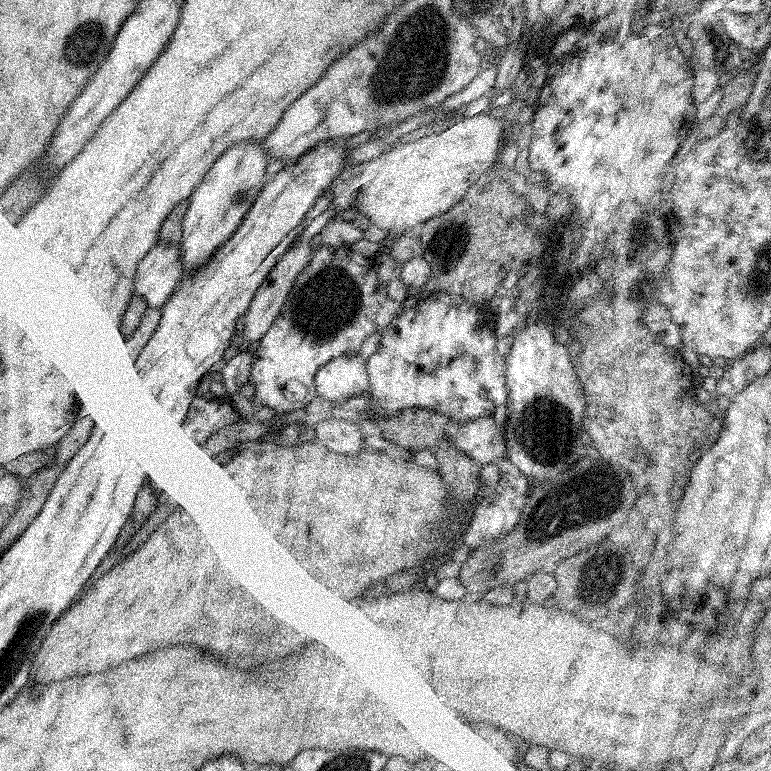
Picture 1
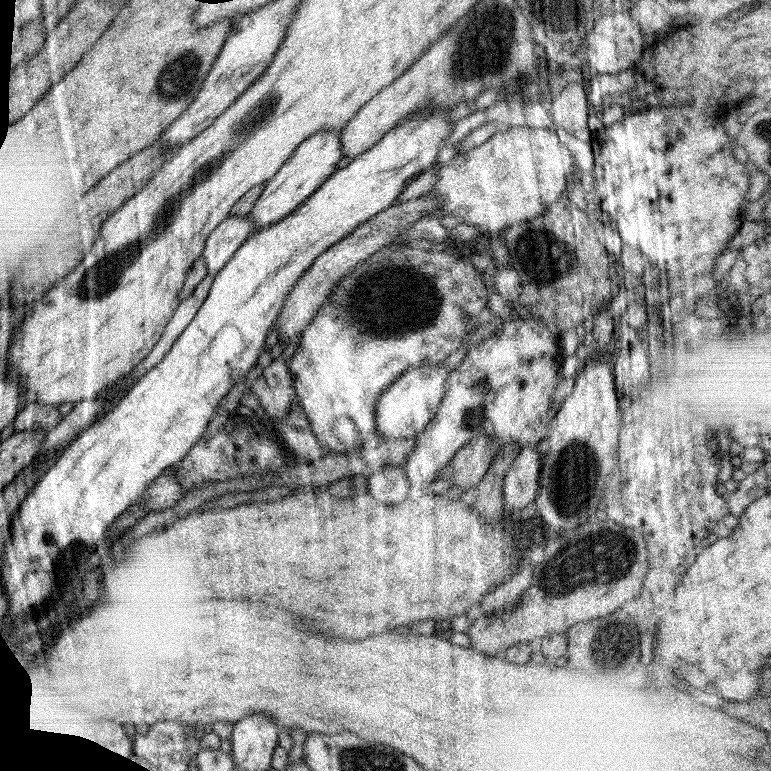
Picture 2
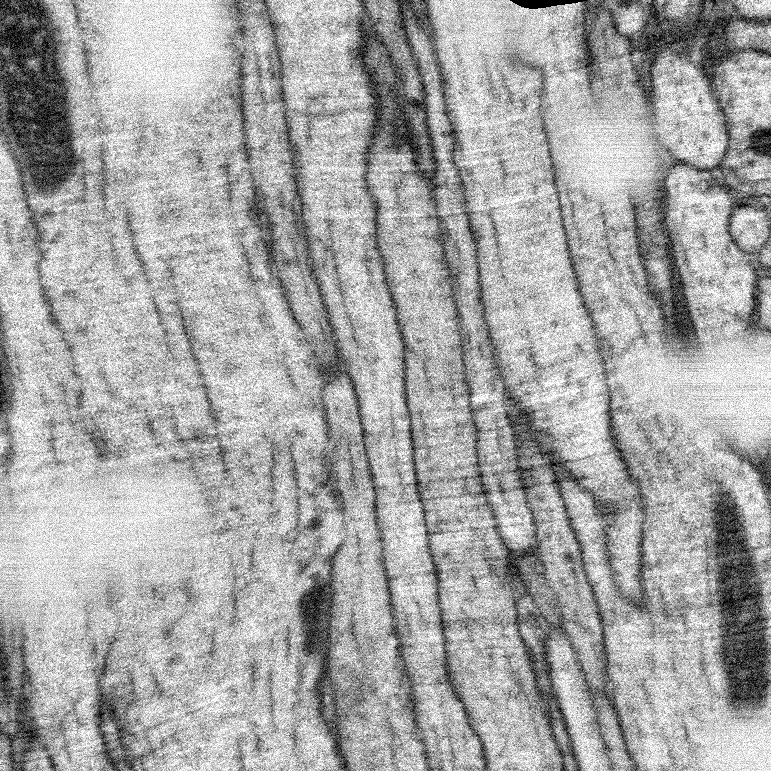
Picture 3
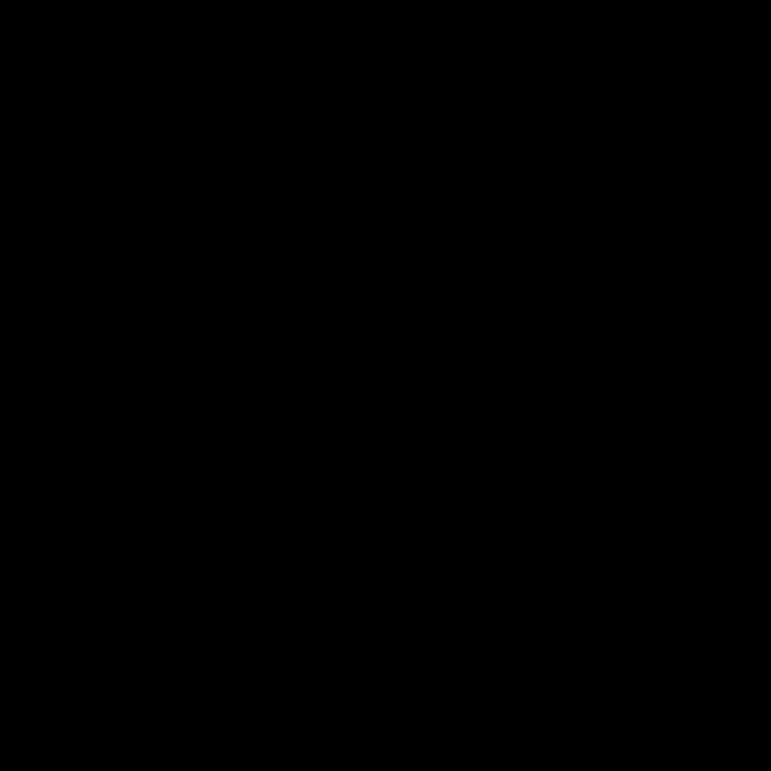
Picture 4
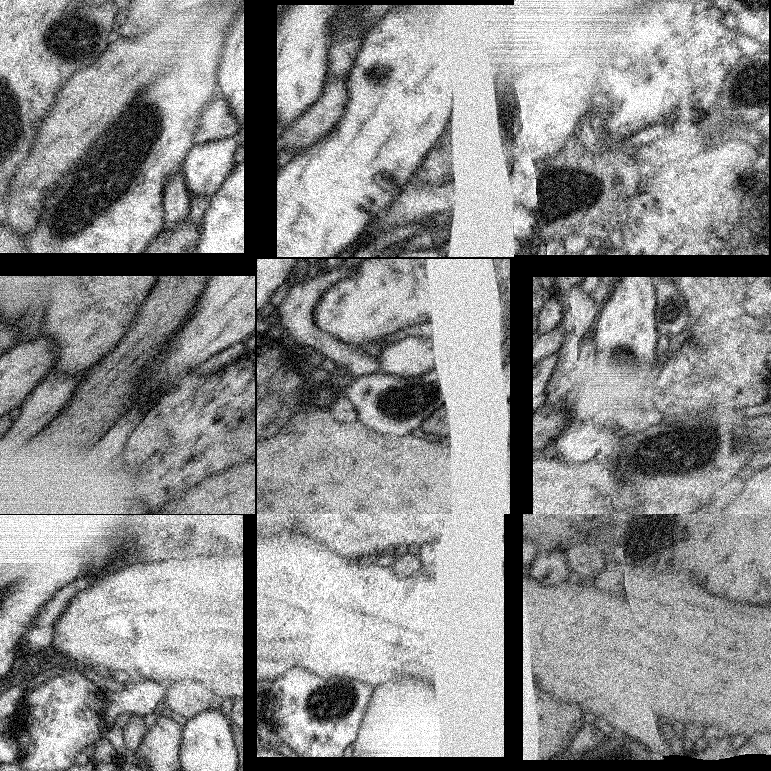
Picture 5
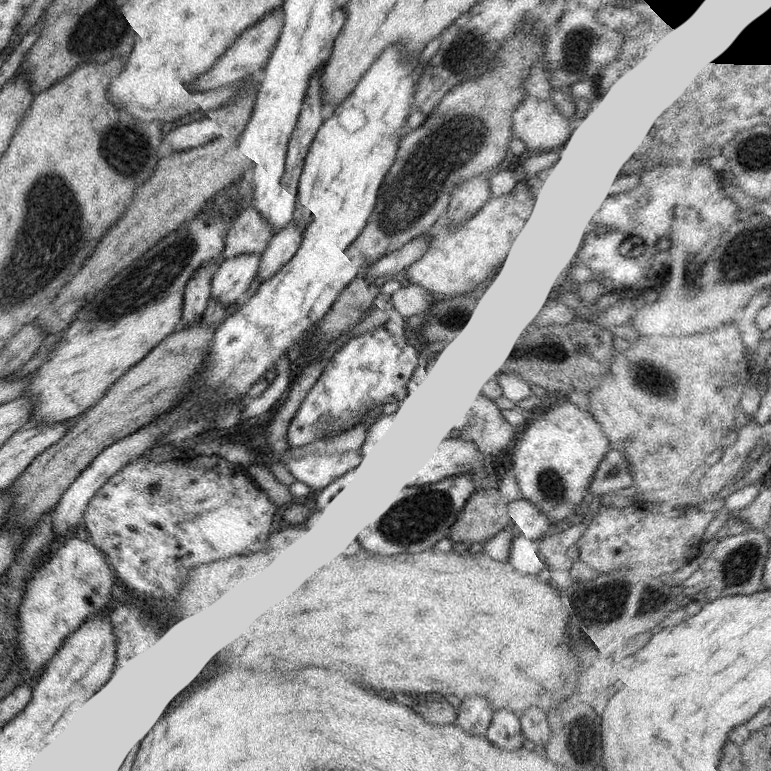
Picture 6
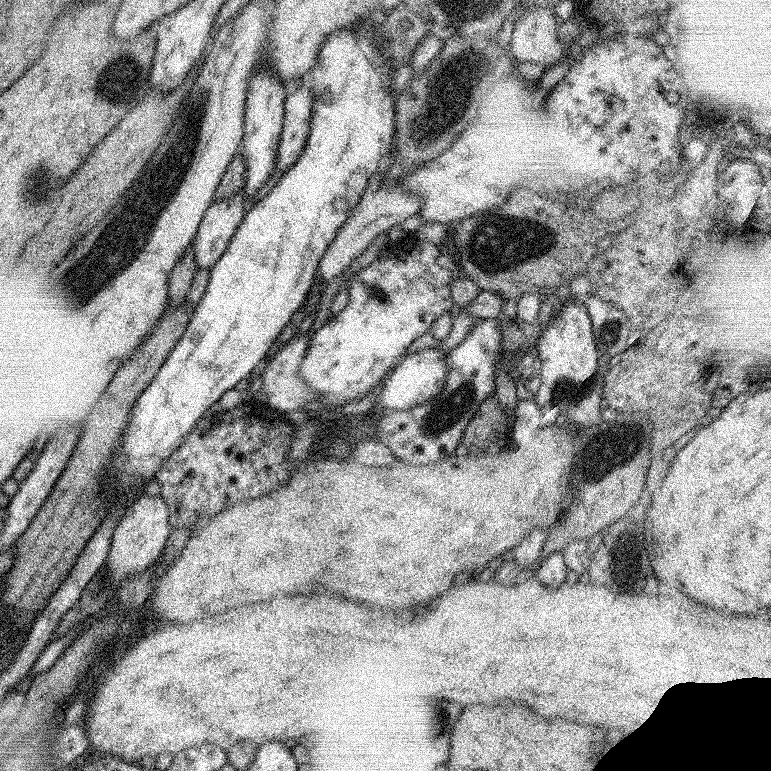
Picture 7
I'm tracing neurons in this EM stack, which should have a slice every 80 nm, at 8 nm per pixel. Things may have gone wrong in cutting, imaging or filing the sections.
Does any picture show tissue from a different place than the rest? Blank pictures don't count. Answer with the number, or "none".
3

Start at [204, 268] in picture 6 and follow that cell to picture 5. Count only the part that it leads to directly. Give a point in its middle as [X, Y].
[177, 197]

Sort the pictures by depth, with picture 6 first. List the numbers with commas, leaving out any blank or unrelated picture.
6, 5, 7, 2, 1

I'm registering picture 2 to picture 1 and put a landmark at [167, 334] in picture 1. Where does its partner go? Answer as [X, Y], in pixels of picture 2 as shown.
[214, 310]

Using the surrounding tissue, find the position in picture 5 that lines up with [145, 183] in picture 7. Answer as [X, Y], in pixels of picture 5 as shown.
[112, 133]

